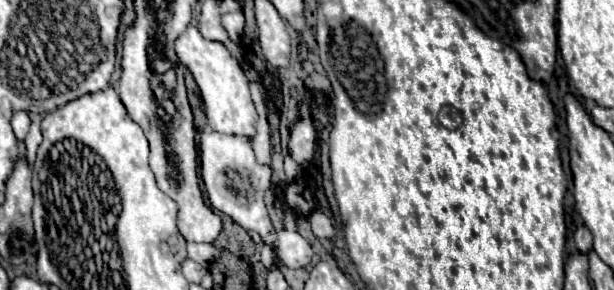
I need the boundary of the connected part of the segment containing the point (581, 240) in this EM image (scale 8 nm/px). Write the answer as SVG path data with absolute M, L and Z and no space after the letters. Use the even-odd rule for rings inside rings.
M579 226L575 230L575 244L577 244L579 252L583 252L583 254L587 254L593 248L593 236L585 226Z

